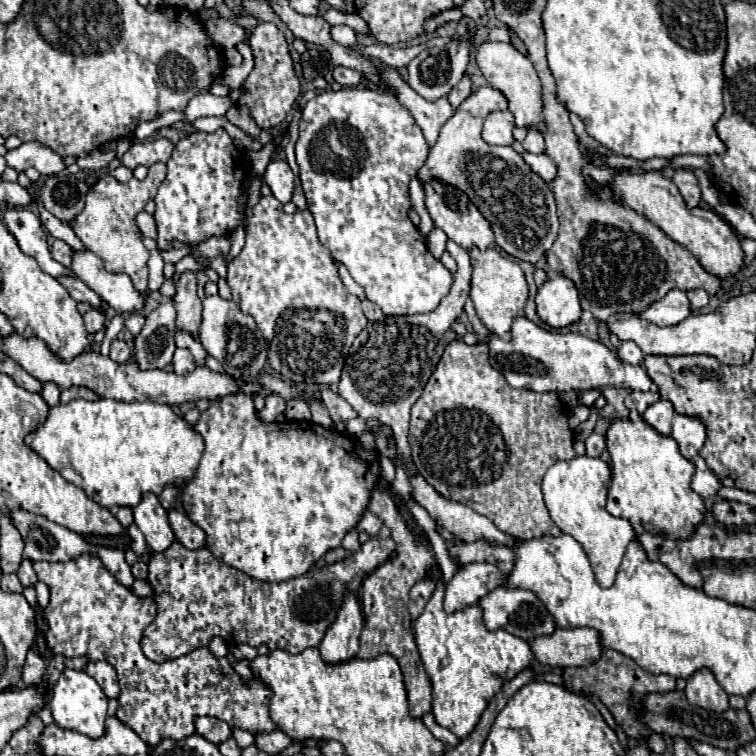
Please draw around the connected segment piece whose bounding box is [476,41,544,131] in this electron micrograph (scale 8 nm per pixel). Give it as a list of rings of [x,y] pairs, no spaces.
[[[484,41],[478,45],[476,53],[476,65],[484,73],[486,81],[504,91],[508,95],[508,109],[516,117],[516,125],[522,125],[526,129],[538,129],[544,131],[544,117],[542,117],[542,95],[540,95],[540,79],[534,71],[532,61],[522,55],[512,43],[500,43],[500,41]]]

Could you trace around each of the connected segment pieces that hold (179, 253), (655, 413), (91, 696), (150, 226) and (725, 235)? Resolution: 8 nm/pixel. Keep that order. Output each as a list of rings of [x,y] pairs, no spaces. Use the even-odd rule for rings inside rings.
[[[184,245],[184,247],[180,247],[180,249],[176,249],[176,247],[172,247],[172,249],[168,249],[168,251],[162,251],[162,249],[158,249],[158,253],[162,255],[162,259],[166,261],[166,263],[176,263],[176,261],[180,261],[182,257],[186,257],[186,255],[190,255],[192,253],[192,245]]]
[[[660,399],[658,403],[650,405],[644,413],[642,413],[642,419],[646,423],[650,423],[658,433],[662,435],[670,435],[670,423],[672,423],[672,417],[674,417],[674,407],[670,401],[666,399]]]
[[[66,669],[56,685],[52,687],[52,699],[48,703],[54,721],[70,731],[78,731],[82,735],[88,735],[92,739],[104,735],[104,719],[106,719],[106,707],[108,697],[100,689],[100,685],[86,673],[86,671],[74,671]]]
[[[140,211],[140,213],[136,215],[136,225],[138,225],[138,229],[142,231],[142,235],[156,239],[156,231],[154,231],[154,225],[156,225],[156,223],[154,223],[154,217],[152,217],[150,213]]]
[[[648,171],[644,175],[620,173],[618,177],[612,179],[612,185],[614,193],[622,197],[622,203],[626,207],[650,219],[676,243],[688,247],[698,257],[704,269],[712,271],[716,277],[730,277],[736,275],[736,271],[740,271],[744,253],[740,249],[740,239],[734,233],[734,229],[712,209],[702,209],[702,207],[688,209],[684,205],[682,195],[676,191],[676,185],[670,179],[662,177],[660,171]]]

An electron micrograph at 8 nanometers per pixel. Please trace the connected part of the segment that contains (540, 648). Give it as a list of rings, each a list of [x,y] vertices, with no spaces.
[[[590,627],[556,629],[554,635],[530,641],[536,659],[552,667],[586,667],[602,655],[600,631]]]

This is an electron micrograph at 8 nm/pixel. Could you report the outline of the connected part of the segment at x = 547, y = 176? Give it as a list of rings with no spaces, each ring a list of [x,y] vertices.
[[[524,151],[524,153],[522,153],[522,159],[524,159],[524,161],[526,161],[526,165],[528,165],[536,175],[540,175],[546,183],[550,183],[550,181],[554,181],[554,179],[556,179],[558,169],[556,169],[554,161],[552,161],[546,153],[534,155],[534,153]]]

